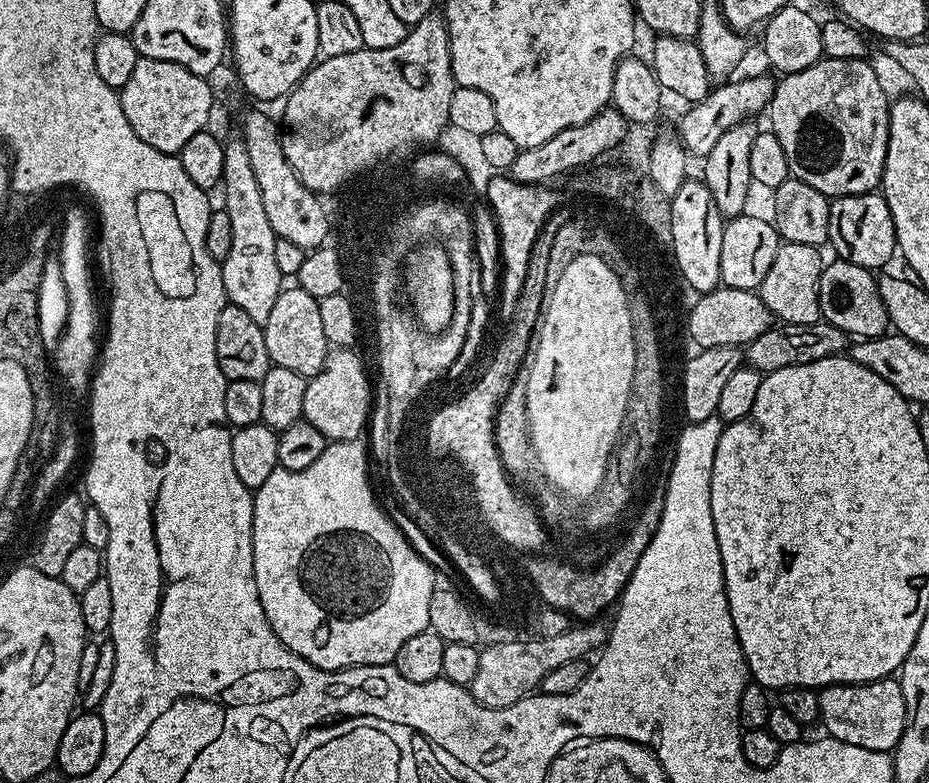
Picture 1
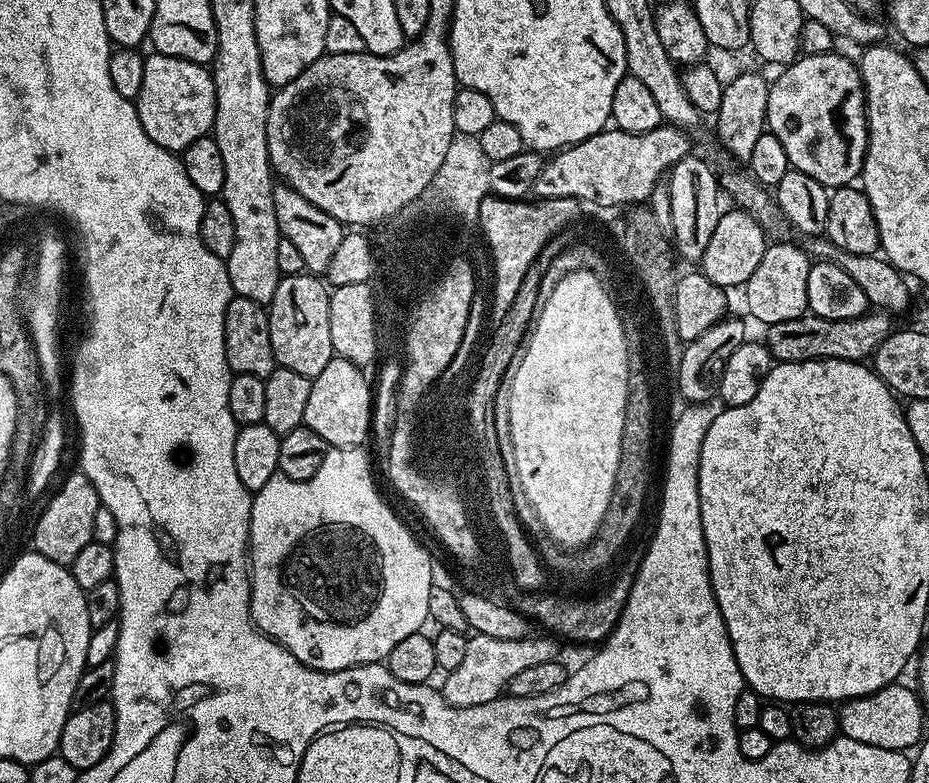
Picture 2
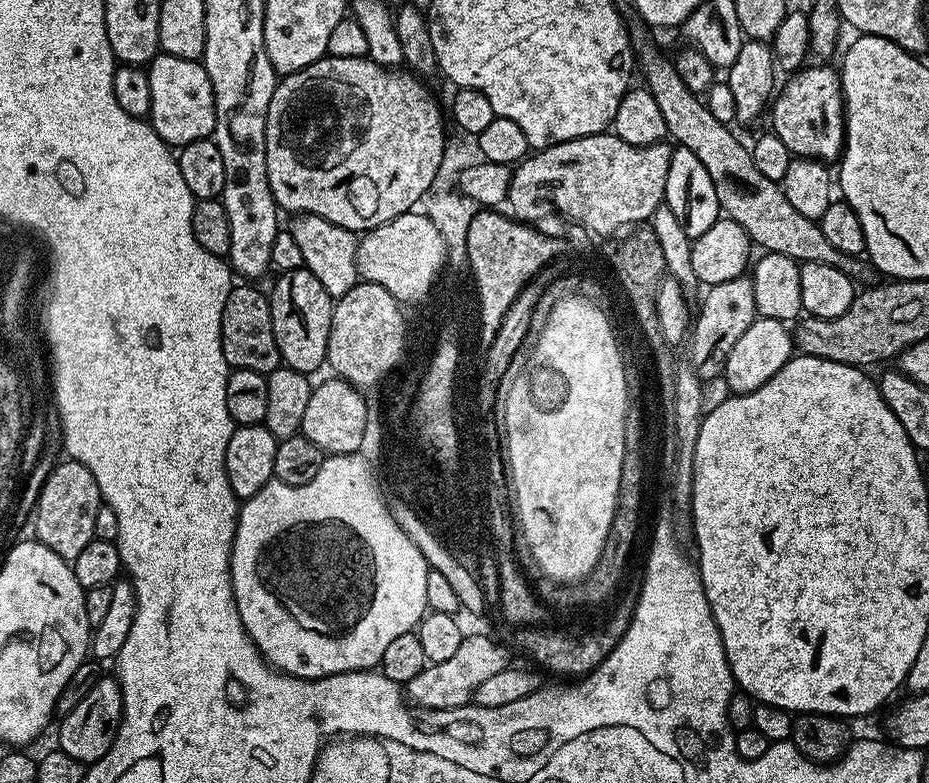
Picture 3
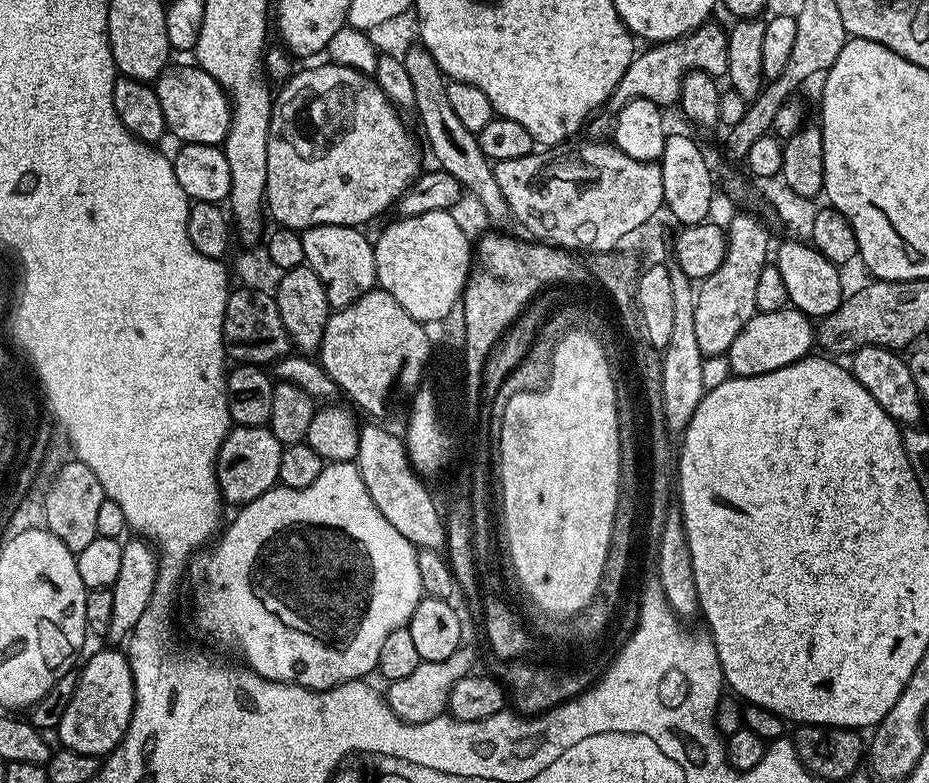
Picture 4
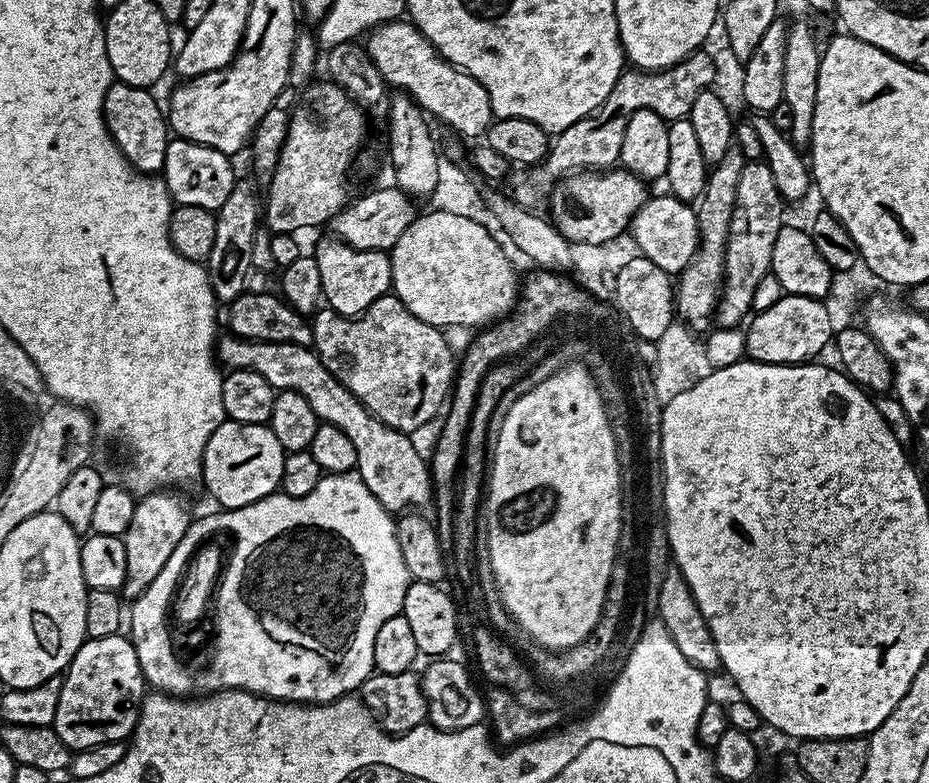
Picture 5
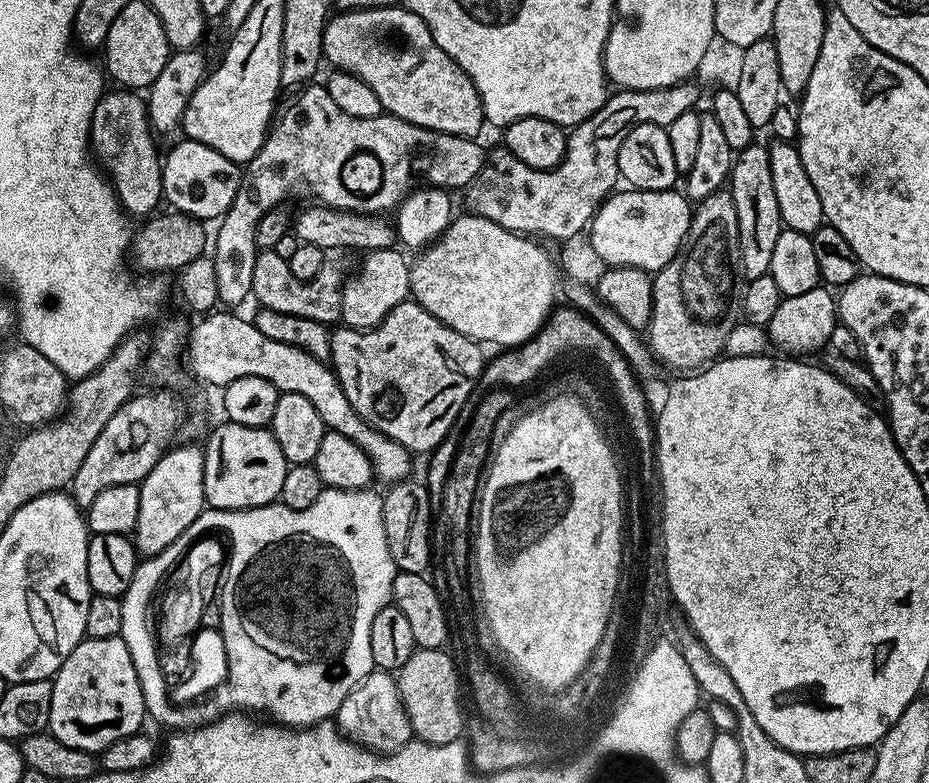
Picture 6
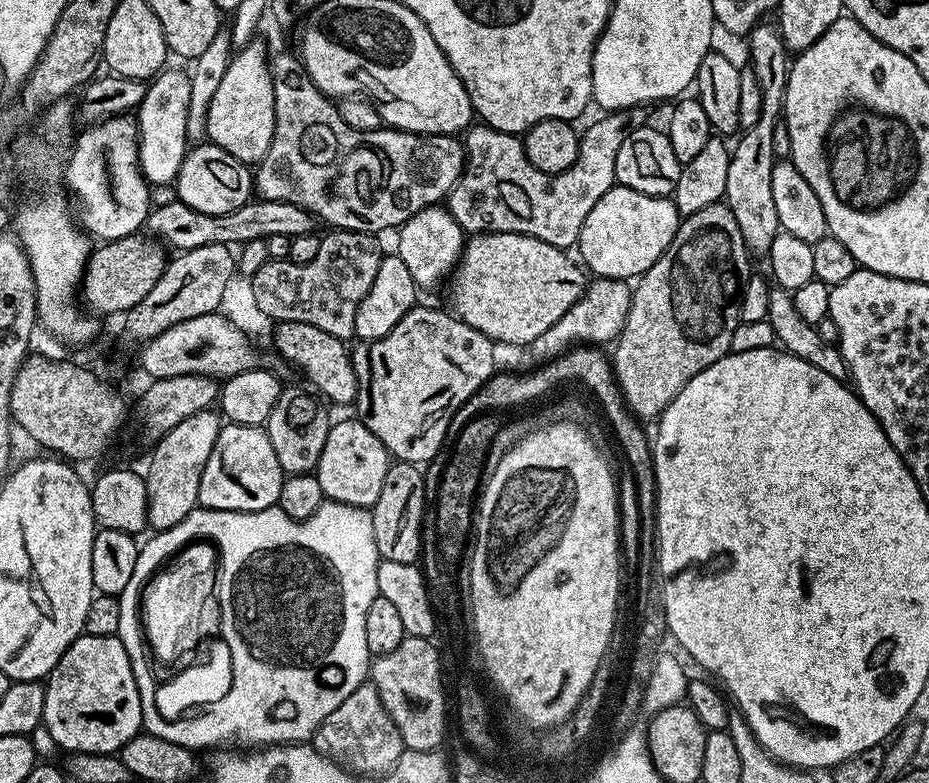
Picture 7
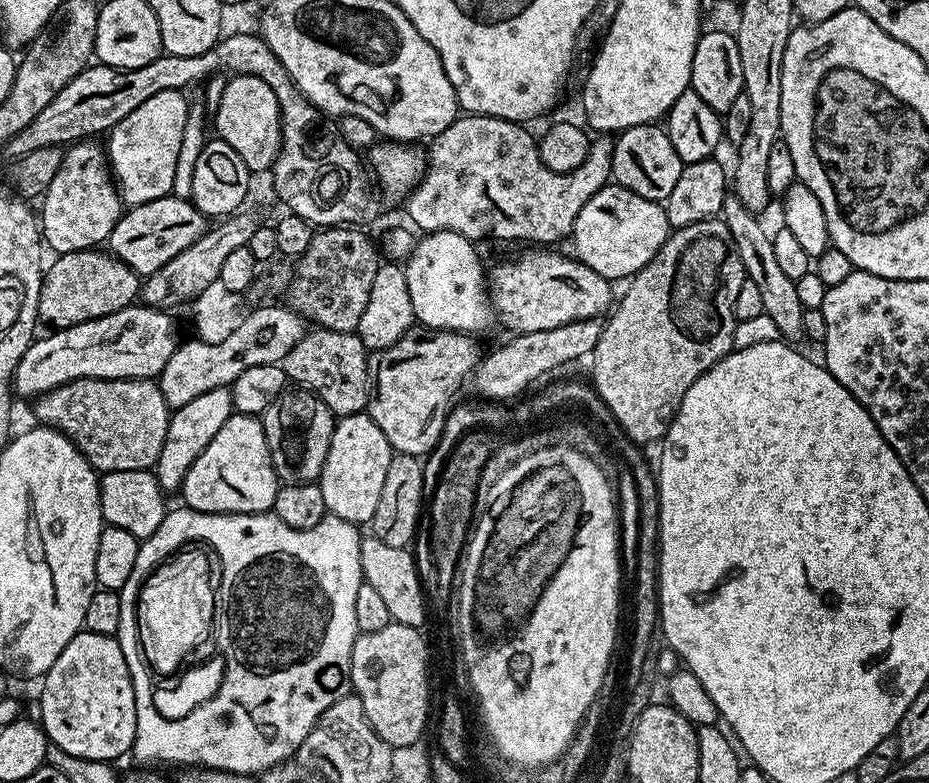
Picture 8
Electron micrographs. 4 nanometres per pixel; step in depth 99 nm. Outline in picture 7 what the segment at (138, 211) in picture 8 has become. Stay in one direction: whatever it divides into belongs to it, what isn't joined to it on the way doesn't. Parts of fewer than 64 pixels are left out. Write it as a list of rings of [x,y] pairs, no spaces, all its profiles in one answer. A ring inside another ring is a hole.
[[[172,198],[169,204],[153,207],[149,211],[146,228],[155,239],[172,250],[189,252],[198,246],[227,244],[239,246],[251,240],[267,240],[274,234],[306,236],[313,231],[314,217],[302,206],[263,198],[249,199],[248,203],[230,214],[202,214],[182,201]]]

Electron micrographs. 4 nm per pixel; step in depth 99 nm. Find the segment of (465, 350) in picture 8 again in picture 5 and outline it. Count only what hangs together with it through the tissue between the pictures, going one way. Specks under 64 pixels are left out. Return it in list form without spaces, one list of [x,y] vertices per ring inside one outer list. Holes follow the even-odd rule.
[[[394,294],[378,298],[359,316],[339,316],[333,308],[321,307],[310,323],[311,347],[326,370],[386,426],[416,434],[423,424],[441,415],[458,368],[447,335],[422,318],[414,318]]]

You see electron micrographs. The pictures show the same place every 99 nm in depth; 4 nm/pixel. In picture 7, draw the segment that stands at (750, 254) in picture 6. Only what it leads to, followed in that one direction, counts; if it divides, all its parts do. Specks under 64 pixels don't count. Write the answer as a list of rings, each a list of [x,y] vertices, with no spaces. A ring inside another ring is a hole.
[[[761,22],[752,29],[748,48],[751,52],[750,67],[752,73],[758,78],[758,86],[762,90],[762,114],[758,122],[754,122],[754,126],[743,129],[742,135],[735,141],[736,148],[734,144],[731,149],[724,200],[738,222],[738,230],[742,230],[744,245],[747,246],[749,253],[767,254],[770,250],[770,242],[774,242],[774,238],[782,230],[778,222],[778,209],[774,207],[770,174],[778,159],[774,154],[772,131],[782,116],[790,52],[784,47],[778,27],[771,23],[768,25],[768,22]]]

